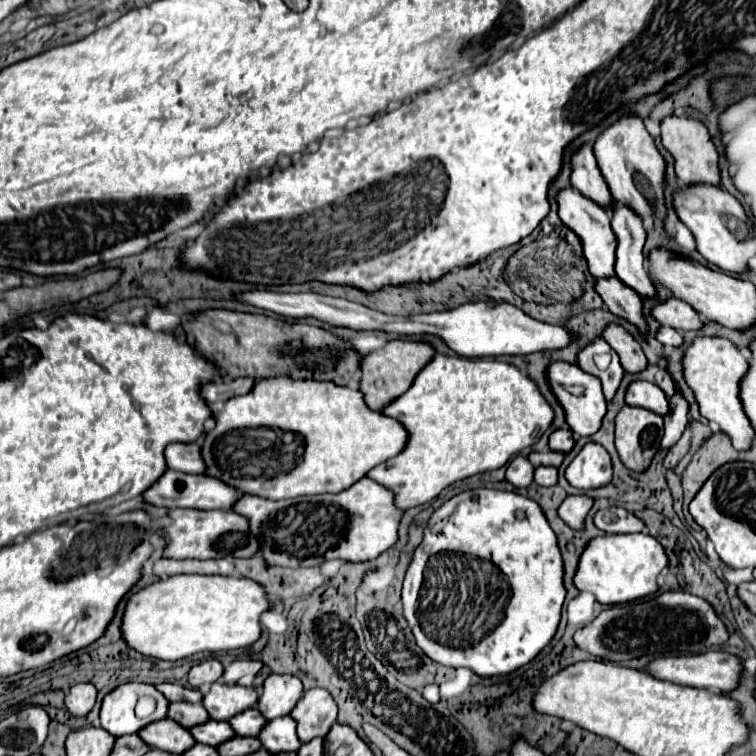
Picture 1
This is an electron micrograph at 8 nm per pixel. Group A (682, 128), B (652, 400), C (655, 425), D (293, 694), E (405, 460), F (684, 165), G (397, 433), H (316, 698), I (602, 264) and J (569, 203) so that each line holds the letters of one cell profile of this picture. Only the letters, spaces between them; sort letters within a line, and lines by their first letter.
A F
B
C
D
E
G
H
I J

